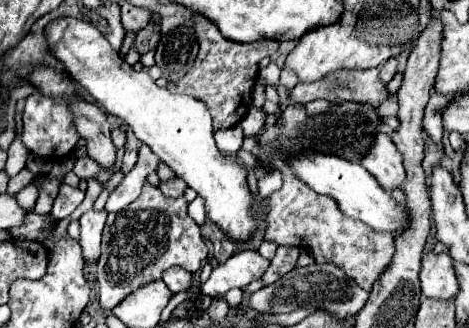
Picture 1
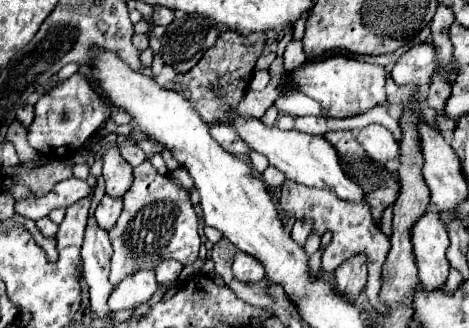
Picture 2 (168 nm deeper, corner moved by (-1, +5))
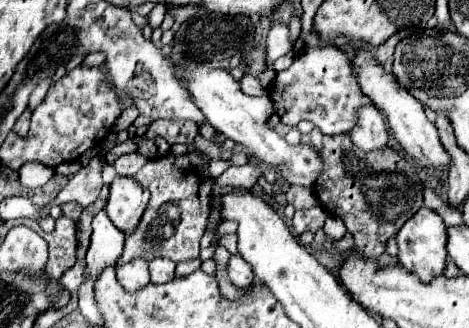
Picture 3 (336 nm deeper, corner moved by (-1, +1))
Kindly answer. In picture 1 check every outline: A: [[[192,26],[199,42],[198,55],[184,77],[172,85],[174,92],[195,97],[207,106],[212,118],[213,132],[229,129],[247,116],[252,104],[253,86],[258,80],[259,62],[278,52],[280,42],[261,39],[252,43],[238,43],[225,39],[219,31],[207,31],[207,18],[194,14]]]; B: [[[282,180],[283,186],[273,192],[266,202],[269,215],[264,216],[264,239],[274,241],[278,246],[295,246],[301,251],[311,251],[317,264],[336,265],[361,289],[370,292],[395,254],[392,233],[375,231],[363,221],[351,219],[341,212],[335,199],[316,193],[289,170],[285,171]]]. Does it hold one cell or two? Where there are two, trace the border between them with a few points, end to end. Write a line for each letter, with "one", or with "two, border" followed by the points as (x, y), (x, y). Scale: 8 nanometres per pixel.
A: one
B: one

